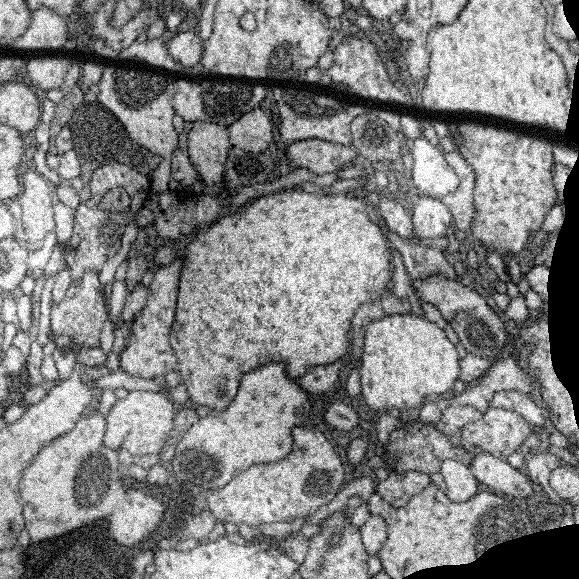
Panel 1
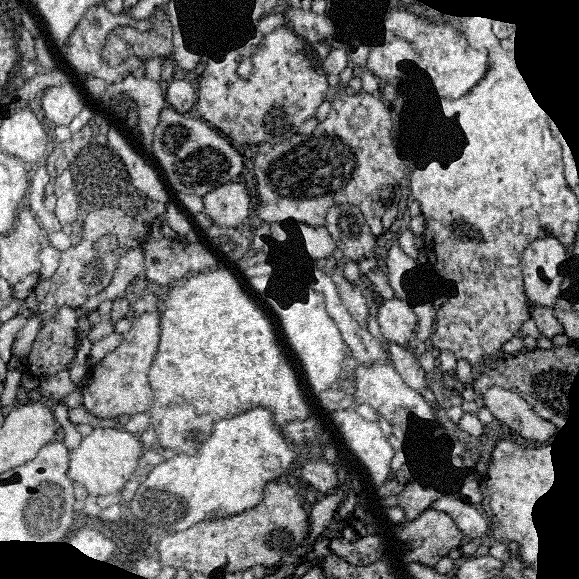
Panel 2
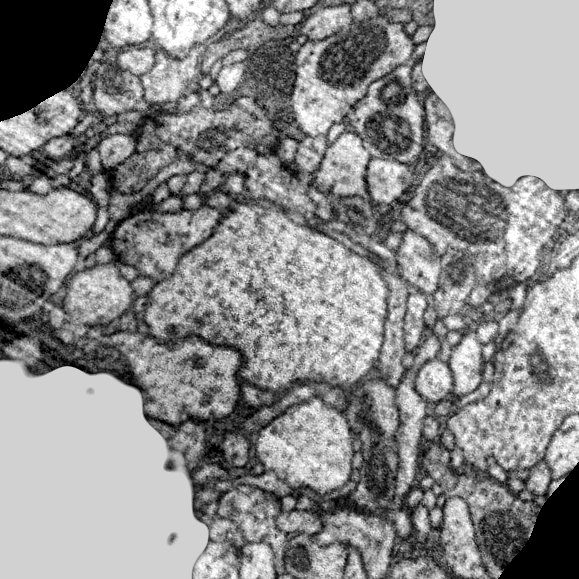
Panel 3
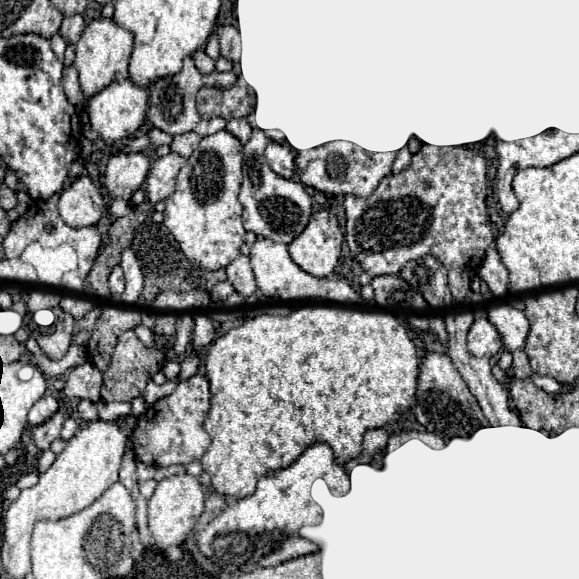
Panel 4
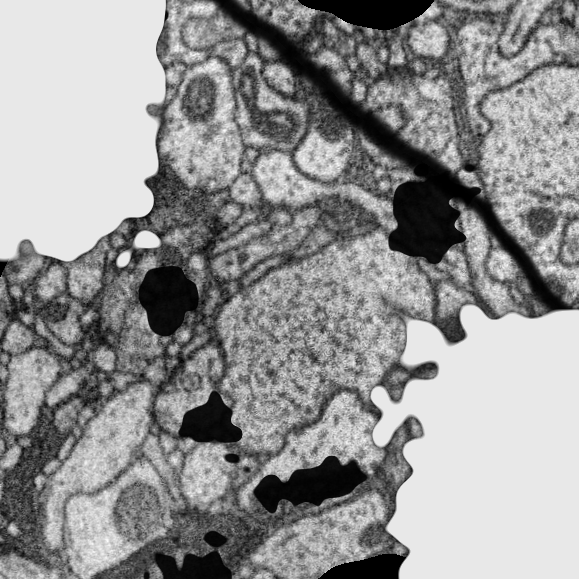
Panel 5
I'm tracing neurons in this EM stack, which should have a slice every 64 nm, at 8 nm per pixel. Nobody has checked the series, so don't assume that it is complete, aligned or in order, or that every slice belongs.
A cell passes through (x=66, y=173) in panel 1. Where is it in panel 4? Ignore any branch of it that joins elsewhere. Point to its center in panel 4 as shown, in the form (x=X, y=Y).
(x=134, y=282)

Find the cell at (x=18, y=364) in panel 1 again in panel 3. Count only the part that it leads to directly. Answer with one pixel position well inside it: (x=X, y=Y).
(x=60, y=148)

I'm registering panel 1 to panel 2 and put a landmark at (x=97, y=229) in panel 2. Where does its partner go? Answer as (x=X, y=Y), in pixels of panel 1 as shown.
(x=104, y=184)

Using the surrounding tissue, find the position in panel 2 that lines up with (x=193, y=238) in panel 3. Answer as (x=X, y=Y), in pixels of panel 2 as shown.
(x=146, y=354)

